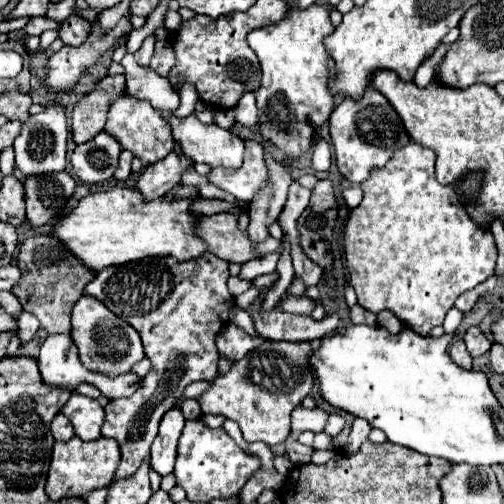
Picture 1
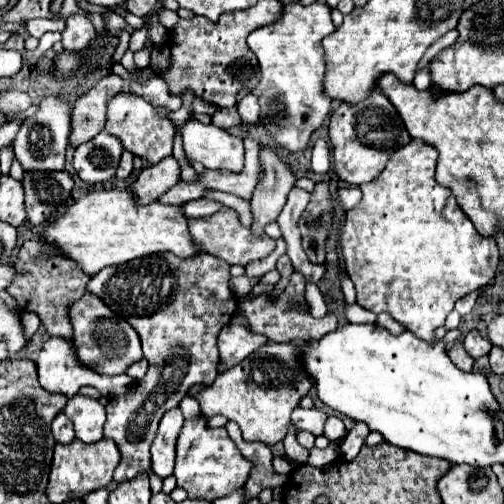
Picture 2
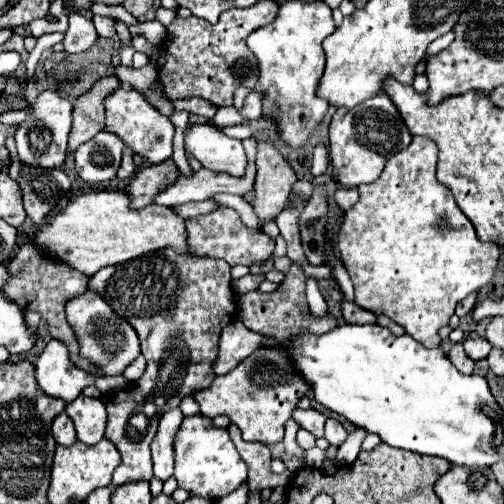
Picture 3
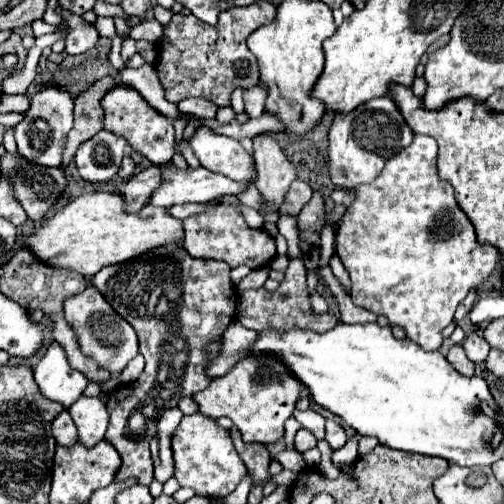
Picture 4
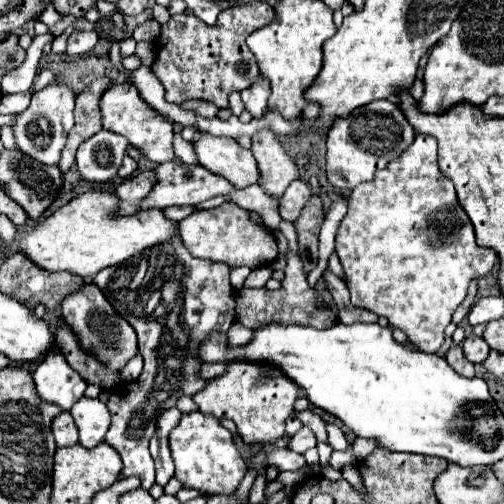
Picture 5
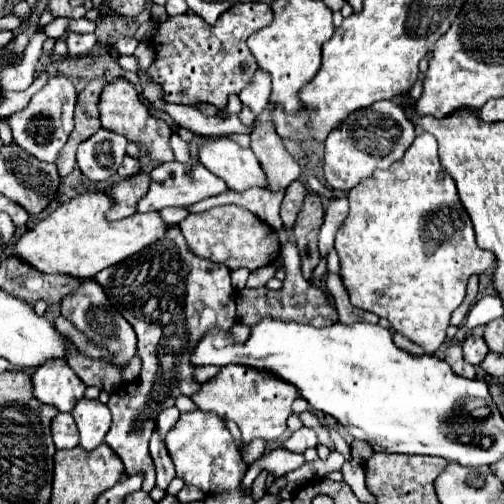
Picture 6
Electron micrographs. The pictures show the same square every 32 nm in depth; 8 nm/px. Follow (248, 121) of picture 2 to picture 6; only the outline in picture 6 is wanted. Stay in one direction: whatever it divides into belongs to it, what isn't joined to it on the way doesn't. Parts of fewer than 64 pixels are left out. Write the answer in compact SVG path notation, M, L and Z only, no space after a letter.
M258 70L254 80L240 92L240 100L254 112L254 116L260 116L260 112L268 106L268 98L270 98L270 76L264 70Z

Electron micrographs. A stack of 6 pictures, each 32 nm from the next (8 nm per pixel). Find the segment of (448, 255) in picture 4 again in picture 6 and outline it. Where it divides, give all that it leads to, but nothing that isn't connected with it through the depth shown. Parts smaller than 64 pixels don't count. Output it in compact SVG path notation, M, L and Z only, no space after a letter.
M420 132L404 152L402 160L396 160L390 168L376 170L372 178L362 180L350 190L348 200L350 214L336 234L336 252L342 266L340 276L348 288L352 306L386 318L394 330L422 346L426 354L434 354L444 342L452 312L466 296L470 276L484 274L496 262L492 252L476 246L474 228L460 204L454 180L440 166L436 138Z

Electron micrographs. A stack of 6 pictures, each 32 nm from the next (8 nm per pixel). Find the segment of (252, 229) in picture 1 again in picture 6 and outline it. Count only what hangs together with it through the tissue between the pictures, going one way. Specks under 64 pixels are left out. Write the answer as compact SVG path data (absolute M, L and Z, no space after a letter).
M268 106L258 118L258 126L252 132L252 152L256 154L264 174L268 174L268 190L280 192L300 176L298 162L286 152L280 136L272 128L272 106Z

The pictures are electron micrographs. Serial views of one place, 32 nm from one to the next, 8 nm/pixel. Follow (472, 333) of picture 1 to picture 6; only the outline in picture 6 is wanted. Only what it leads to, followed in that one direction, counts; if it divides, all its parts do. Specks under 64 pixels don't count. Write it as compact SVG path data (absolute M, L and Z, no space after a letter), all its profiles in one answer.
M470 334L470 336L466 336L466 340L464 340L464 360L466 362L470 362L470 364L480 364L480 360L484 360L484 356L490 352L488 350L488 346L486 346L486 342L480 338L480 336L474 336L474 334Z

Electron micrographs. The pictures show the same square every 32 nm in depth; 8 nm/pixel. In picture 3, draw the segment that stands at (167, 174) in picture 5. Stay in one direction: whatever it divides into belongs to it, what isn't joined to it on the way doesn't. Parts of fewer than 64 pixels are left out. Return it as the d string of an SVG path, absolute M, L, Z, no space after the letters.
M246 138L242 140L246 156L248 156L248 172L242 178L228 176L226 172L212 172L200 170L192 176L178 176L174 184L170 184L164 192L156 196L156 204L162 206L180 206L184 202L208 200L216 192L230 192L238 196L246 196L256 182L256 140Z

